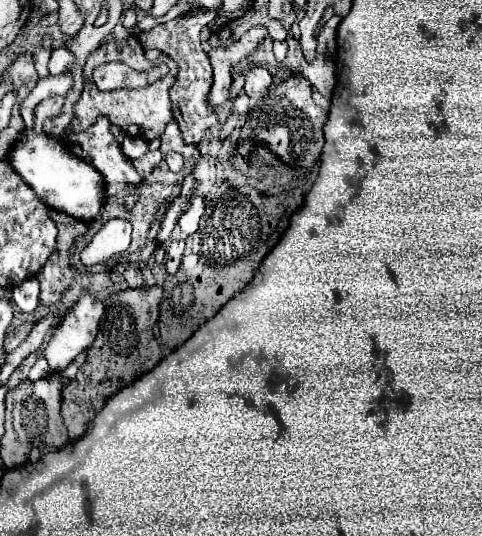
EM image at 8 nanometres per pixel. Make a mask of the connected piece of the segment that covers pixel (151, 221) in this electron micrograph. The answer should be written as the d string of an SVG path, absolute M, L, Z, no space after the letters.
M143 183L143 185L139 185L141 197L139 197L139 201L135 203L135 207L133 207L131 211L123 209L123 205L121 205L121 203L115 203L115 199L107 199L107 201L105 201L103 211L101 211L103 219L121 217L121 219L127 219L127 221L133 225L133 241L131 241L129 251L125 253L125 261L129 261L129 263L143 263L143 261L147 261L147 259L151 257L151 253L153 253L153 249L155 249L155 241L157 241L155 237L157 237L157 233L159 233L159 229L161 229L159 219L165 215L163 205L169 207L169 203L171 203L171 199L173 199L173 193L177 193L177 189L179 189L177 183L173 183L173 185Z

